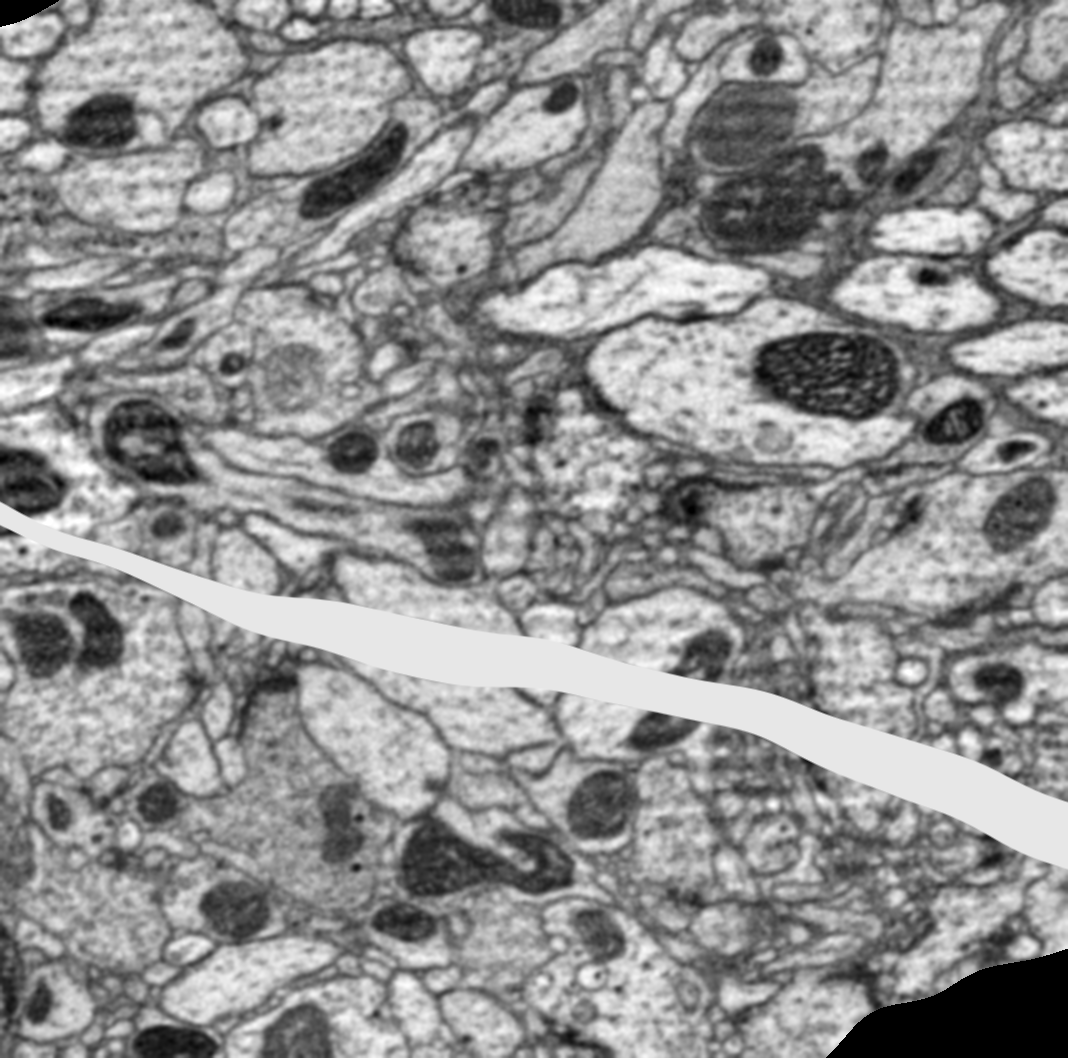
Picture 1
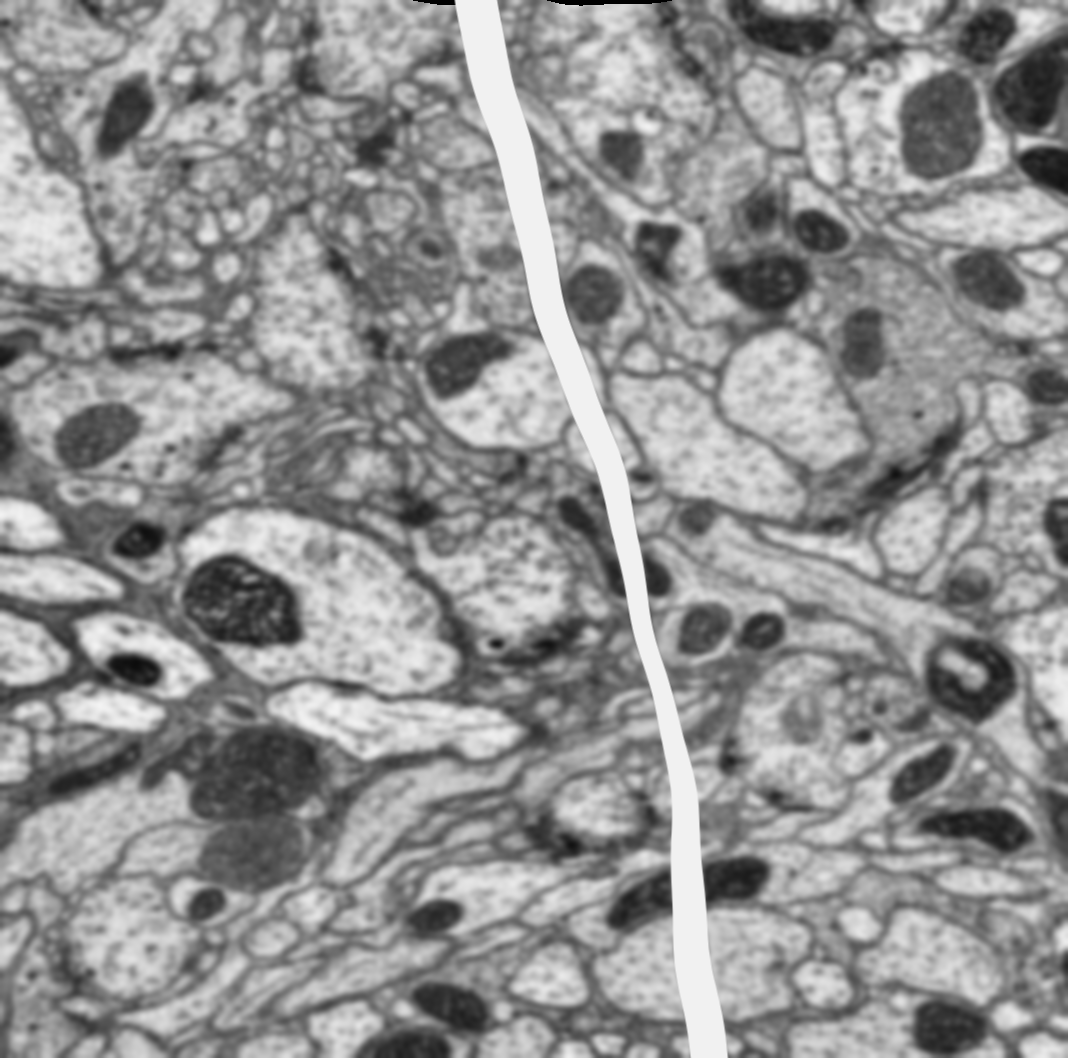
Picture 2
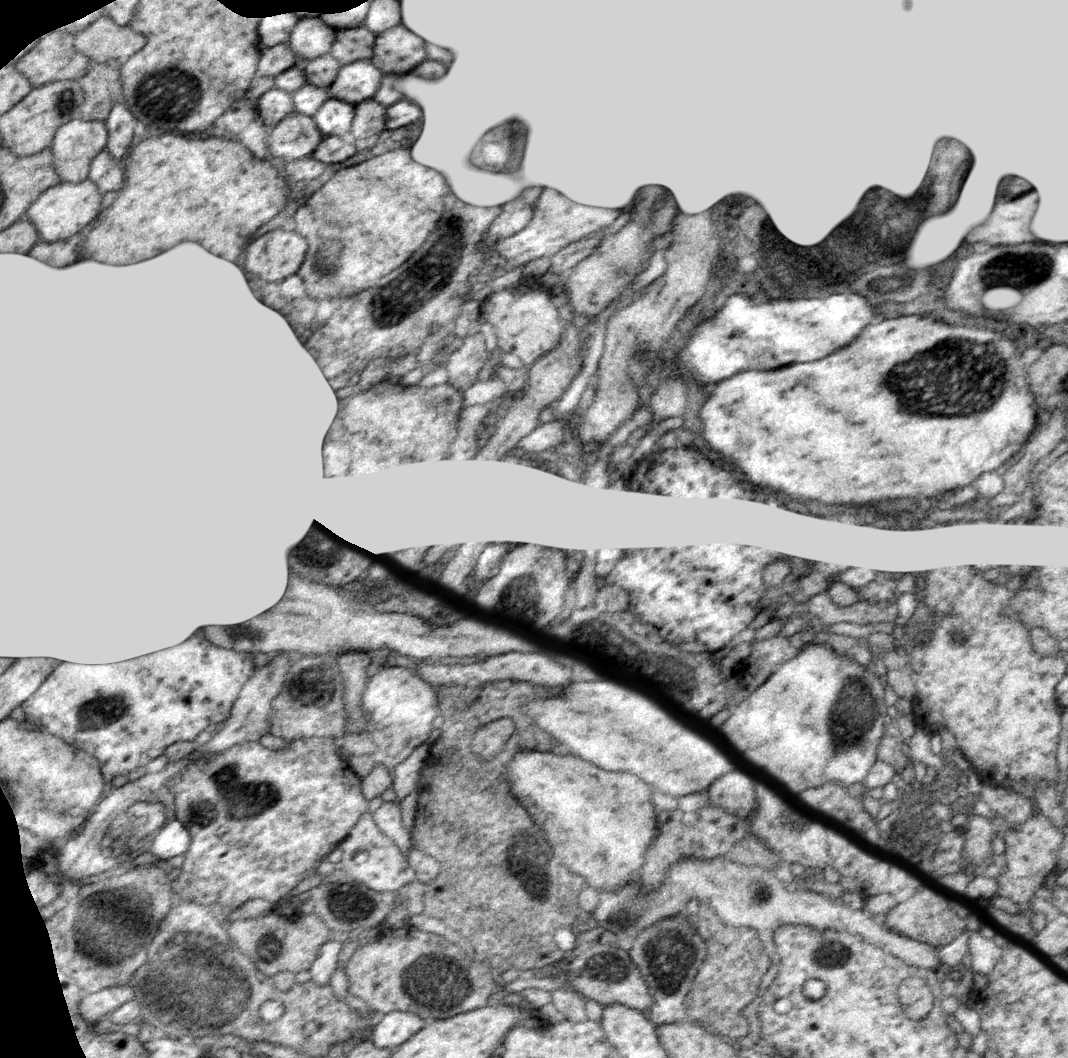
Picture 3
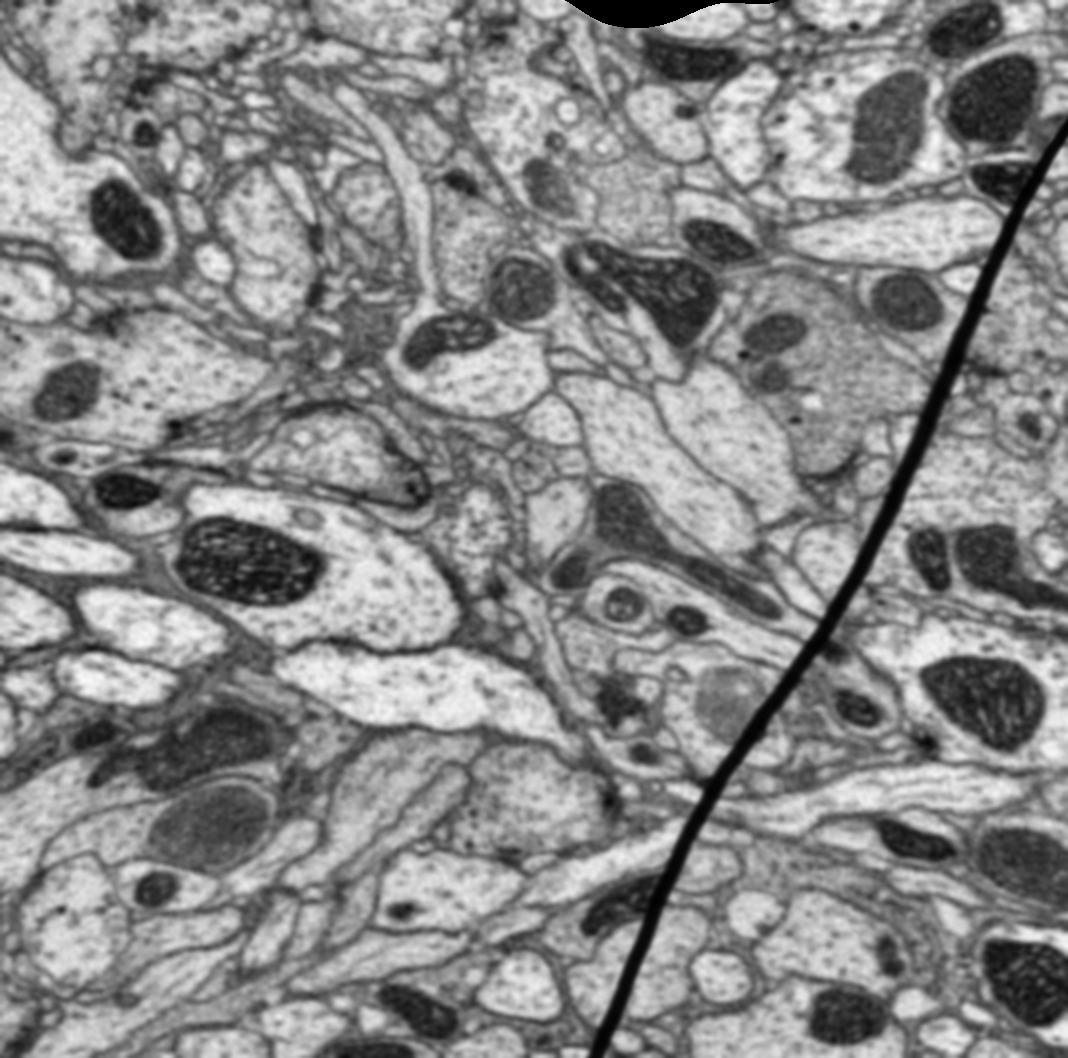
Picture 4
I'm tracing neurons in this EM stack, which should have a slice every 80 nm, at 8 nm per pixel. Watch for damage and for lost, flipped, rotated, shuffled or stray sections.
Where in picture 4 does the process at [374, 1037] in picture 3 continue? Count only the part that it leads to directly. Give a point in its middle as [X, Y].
[970, 280]

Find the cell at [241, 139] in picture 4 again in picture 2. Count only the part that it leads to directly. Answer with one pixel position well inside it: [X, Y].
[259, 210]

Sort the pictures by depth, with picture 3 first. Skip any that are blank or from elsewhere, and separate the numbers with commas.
3, 2, 1, 4

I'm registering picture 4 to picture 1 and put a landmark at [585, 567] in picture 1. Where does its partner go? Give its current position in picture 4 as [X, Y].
[506, 461]

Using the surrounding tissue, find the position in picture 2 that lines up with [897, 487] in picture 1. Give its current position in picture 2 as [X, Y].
[222, 479]

